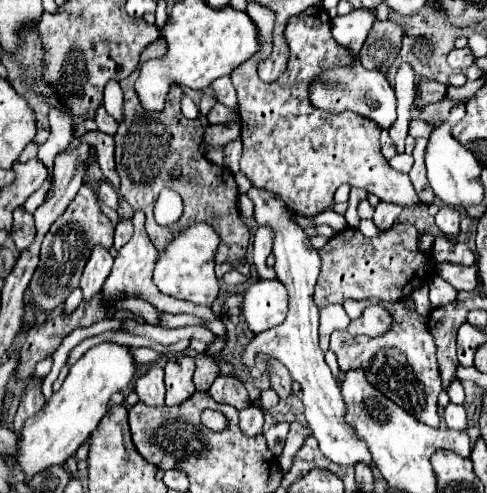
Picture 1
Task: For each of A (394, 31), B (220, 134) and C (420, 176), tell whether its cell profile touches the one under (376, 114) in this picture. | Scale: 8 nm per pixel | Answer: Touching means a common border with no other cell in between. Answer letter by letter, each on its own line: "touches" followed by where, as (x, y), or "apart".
A: touches (368, 69)
B: apart
C: apart

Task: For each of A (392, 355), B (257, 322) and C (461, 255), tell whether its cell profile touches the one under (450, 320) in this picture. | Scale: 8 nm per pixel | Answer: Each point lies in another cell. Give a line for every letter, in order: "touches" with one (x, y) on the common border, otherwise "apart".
A: touches (435, 352)
B: apart
C: apart

